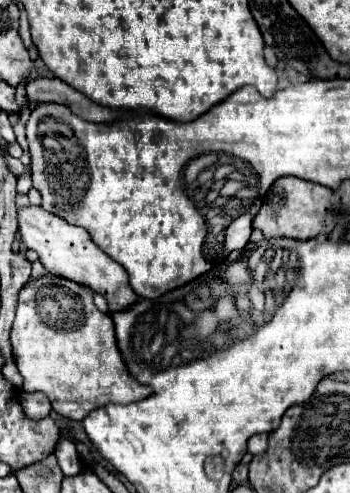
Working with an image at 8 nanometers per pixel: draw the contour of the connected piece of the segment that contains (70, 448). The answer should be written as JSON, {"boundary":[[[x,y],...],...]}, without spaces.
{"boundary":[[[61,439],[55,449],[55,455],[59,459],[59,467],[65,477],[75,477],[81,471],[81,461],[79,461],[79,455],[77,455],[73,441]]]}

